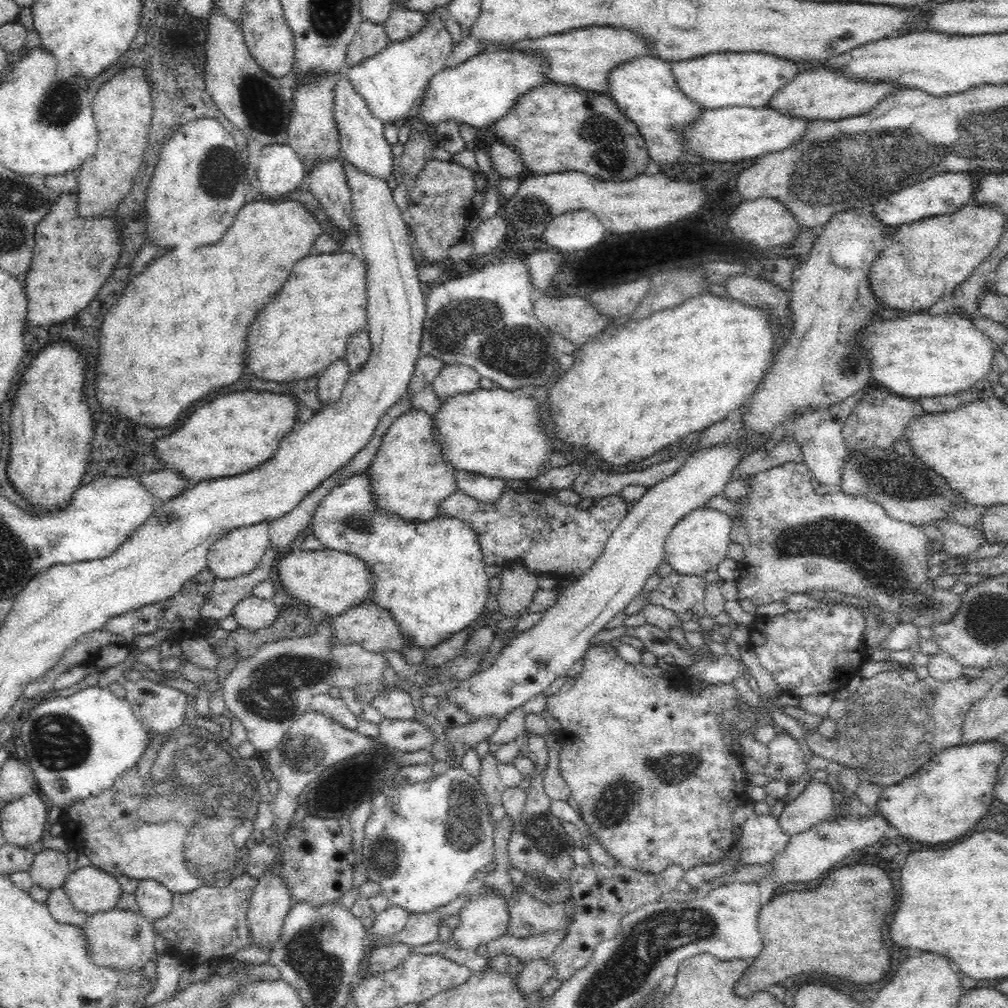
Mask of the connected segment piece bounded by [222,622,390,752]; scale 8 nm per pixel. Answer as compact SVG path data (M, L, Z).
M324 622L316 624L316 631L303 637L285 638L261 644L250 656L238 659L232 672L226 676L222 686L222 697L226 709L240 720L247 730L247 739L255 750L270 752L285 737L286 731L295 720L309 710L312 697L329 692L332 686L370 684L384 679L383 672L390 667L384 655L368 652L361 644L335 644L331 628Z

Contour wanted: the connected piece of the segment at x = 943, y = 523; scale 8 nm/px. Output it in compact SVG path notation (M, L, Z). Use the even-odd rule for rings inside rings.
M938 519L935 526L943 534L944 552L948 556L965 556L987 544L979 530L963 526L955 520Z

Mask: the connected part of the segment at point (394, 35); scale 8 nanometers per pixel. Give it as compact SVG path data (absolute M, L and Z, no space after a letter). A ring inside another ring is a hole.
M396 7L383 25L389 40L396 42L415 35L424 26L424 23L424 12Z

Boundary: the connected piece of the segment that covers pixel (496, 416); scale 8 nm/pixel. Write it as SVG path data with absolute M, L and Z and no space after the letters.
M478 389L468 394L456 394L442 402L440 409L431 417L435 442L439 444L442 457L456 471L484 475L506 480L528 480L542 475L550 466L545 461L552 454L548 445L546 430L542 428L542 420L538 418L540 406L536 399L527 393L526 389L492 390Z

